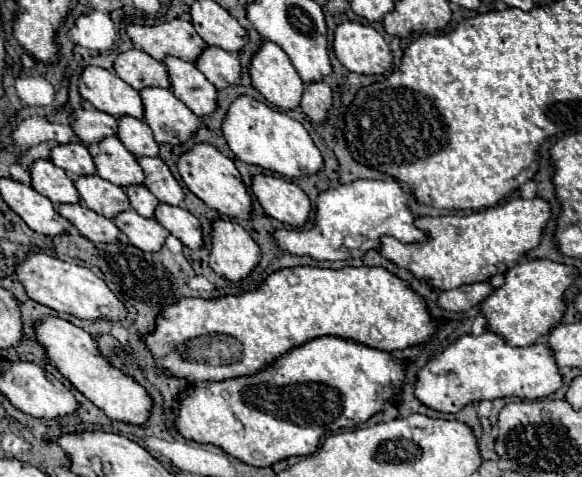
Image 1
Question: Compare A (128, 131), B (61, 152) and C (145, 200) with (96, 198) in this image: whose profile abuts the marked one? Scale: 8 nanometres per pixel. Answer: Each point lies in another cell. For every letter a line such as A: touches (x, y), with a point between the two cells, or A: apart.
A: apart
B: touches (84, 174)
C: touches (127, 197)

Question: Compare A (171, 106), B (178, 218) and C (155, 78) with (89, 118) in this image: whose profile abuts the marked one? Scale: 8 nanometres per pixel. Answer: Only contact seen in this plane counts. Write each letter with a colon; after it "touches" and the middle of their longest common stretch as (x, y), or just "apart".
A: apart
B: apart
C: apart

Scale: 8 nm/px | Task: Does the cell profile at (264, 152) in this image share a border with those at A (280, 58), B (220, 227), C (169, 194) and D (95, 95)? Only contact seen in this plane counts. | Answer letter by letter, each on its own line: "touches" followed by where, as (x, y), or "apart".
A: touches (273, 105)
B: apart
C: apart
D: apart

